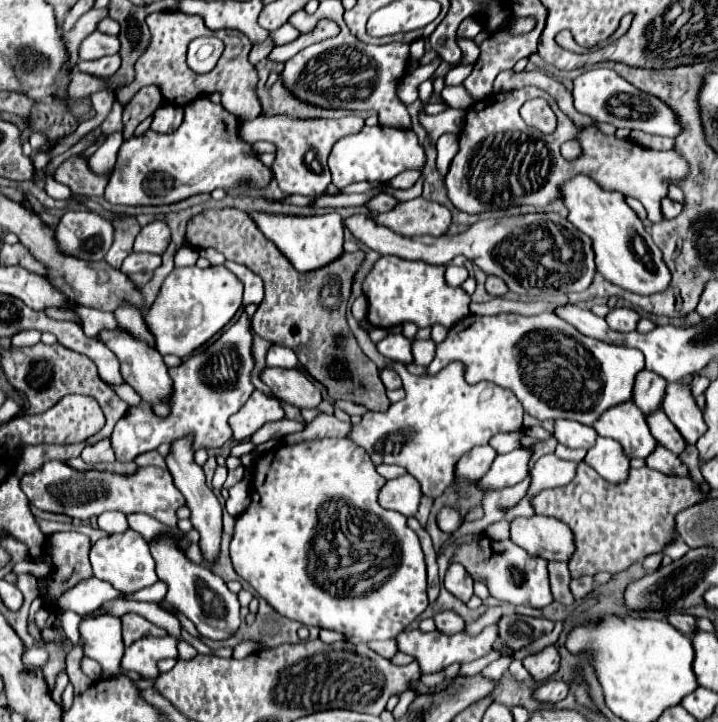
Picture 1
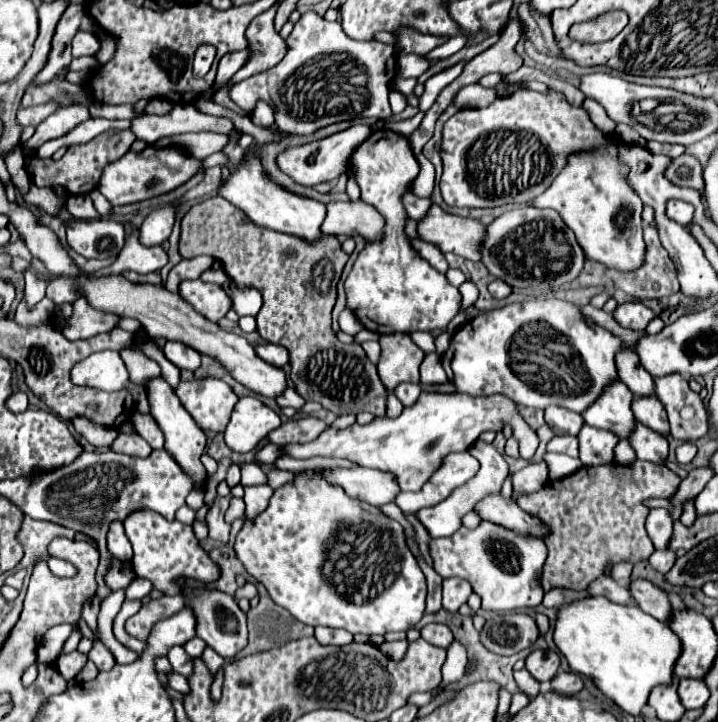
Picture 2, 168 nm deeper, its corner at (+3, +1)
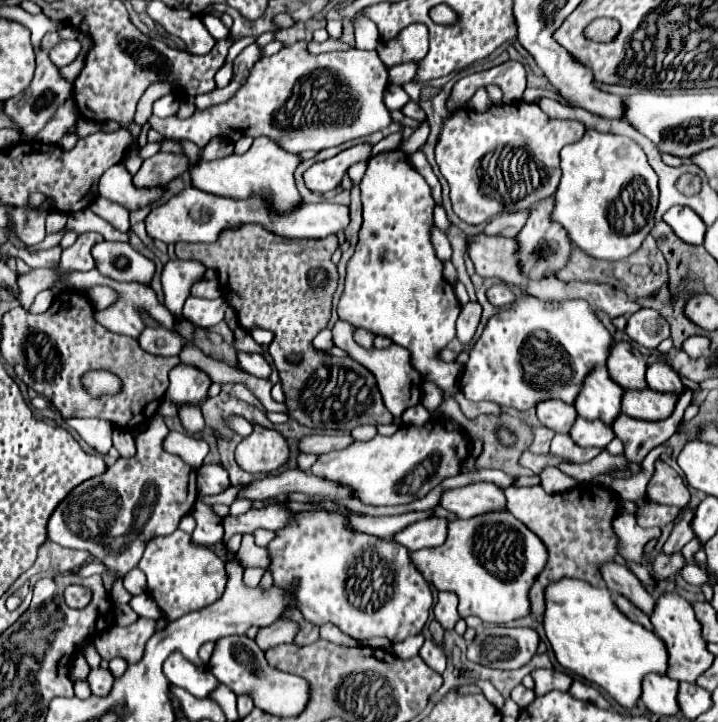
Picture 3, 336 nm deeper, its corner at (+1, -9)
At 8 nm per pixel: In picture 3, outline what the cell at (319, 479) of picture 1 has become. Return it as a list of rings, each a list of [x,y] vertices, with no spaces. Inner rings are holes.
[[[299,512],[299,514],[295,516],[295,522],[293,522],[293,524],[285,526],[283,530],[279,530],[277,536],[275,536],[275,540],[271,540],[271,544],[267,546],[269,552],[271,552],[271,566],[269,566],[269,570],[271,570],[271,574],[273,574],[273,578],[275,578],[275,584],[277,584],[279,588],[289,588],[289,590],[295,594],[295,598],[297,598],[297,608],[303,612],[303,616],[305,616],[307,620],[311,620],[313,624],[319,624],[319,626],[323,626],[323,624],[327,624],[327,622],[333,622],[333,624],[339,626],[345,634],[349,634],[351,638],[355,638],[355,640],[359,640],[359,642],[365,642],[365,640],[375,638],[375,636],[387,636],[391,642],[401,642],[401,640],[405,640],[407,636],[421,634],[421,630],[423,630],[423,626],[425,626],[425,622],[427,622],[427,618],[429,618],[429,610],[431,610],[433,600],[431,600],[429,584],[427,584],[425,578],[417,572],[417,568],[411,566],[407,548],[395,544],[393,540],[383,540],[383,538],[377,538],[377,536],[357,534],[357,532],[353,532],[353,530],[349,530],[349,528],[345,526],[345,520],[343,520],[343,518],[345,518],[345,516],[341,516],[341,514],[329,514],[329,512]],[[293,580],[299,580],[299,586],[297,586],[297,588],[291,586]]]

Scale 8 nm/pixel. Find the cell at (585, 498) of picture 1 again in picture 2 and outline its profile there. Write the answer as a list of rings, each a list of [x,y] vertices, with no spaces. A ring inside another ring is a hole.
[[[637,460],[635,464],[603,464],[583,466],[563,480],[551,480],[533,494],[519,496],[521,510],[539,516],[549,526],[545,540],[548,556],[543,566],[543,590],[563,586],[571,590],[585,590],[589,582],[603,576],[607,568],[619,562],[641,562],[655,552],[653,542],[645,532],[645,518],[649,508],[645,500],[669,500],[681,478],[667,466]]]

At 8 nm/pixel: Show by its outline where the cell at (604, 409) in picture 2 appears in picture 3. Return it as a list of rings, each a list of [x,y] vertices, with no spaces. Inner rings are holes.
[[[605,366],[591,368],[583,388],[575,398],[575,410],[587,420],[603,420],[611,424],[621,414],[621,394],[623,388],[615,384]]]

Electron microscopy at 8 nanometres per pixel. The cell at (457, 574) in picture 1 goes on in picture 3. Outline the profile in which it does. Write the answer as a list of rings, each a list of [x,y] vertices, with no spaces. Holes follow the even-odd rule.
[[[439,592],[437,604],[433,606],[433,614],[435,614],[435,620],[443,626],[443,630],[451,630],[459,620],[457,596],[451,592]]]

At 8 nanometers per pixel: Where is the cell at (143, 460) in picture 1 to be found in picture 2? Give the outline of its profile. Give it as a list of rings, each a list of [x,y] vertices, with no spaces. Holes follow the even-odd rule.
[[[119,432],[117,440],[113,442],[113,452],[137,456],[137,458],[149,456],[151,450],[153,450],[153,448],[151,448],[139,434],[121,434],[121,432]]]

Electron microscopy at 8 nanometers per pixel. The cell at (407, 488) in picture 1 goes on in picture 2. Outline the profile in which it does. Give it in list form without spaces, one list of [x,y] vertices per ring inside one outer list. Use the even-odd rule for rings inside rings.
[[[335,468],[327,472],[327,478],[331,484],[339,484],[351,498],[363,500],[371,506],[395,502],[397,494],[401,492],[393,474],[385,474],[381,470],[371,468],[353,468],[353,470]]]

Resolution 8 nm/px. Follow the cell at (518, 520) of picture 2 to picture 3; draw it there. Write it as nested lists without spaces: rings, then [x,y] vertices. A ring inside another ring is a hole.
[[[479,482],[445,490],[441,494],[439,506],[443,506],[459,518],[471,518],[493,510],[505,510],[505,496],[503,490],[495,484]]]

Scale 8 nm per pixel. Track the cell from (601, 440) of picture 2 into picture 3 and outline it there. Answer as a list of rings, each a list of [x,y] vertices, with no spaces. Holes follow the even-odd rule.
[[[577,416],[569,434],[579,446],[593,446],[593,448],[605,448],[615,438],[611,426],[603,424],[601,420],[583,420],[581,416]]]

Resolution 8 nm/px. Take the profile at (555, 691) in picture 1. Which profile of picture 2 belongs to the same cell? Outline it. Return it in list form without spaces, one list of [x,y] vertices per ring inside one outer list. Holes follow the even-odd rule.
[[[559,672],[549,684],[551,684],[553,692],[567,694],[567,696],[571,696],[583,688],[583,680],[573,672]]]

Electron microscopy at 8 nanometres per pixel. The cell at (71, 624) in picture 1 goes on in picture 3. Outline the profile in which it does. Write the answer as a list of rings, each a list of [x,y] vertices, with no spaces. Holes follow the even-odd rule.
[[[77,654],[75,656],[75,660],[73,660],[73,664],[71,664],[71,682],[79,682],[79,680],[85,680],[87,678],[87,674],[89,674],[89,666],[87,666],[87,662],[85,662],[85,658],[83,658],[83,654]]]

